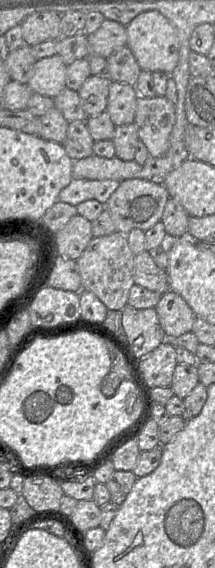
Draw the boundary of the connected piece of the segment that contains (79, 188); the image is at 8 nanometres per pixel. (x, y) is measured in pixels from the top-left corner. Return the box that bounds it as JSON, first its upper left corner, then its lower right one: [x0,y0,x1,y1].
[59,179,121,206]

